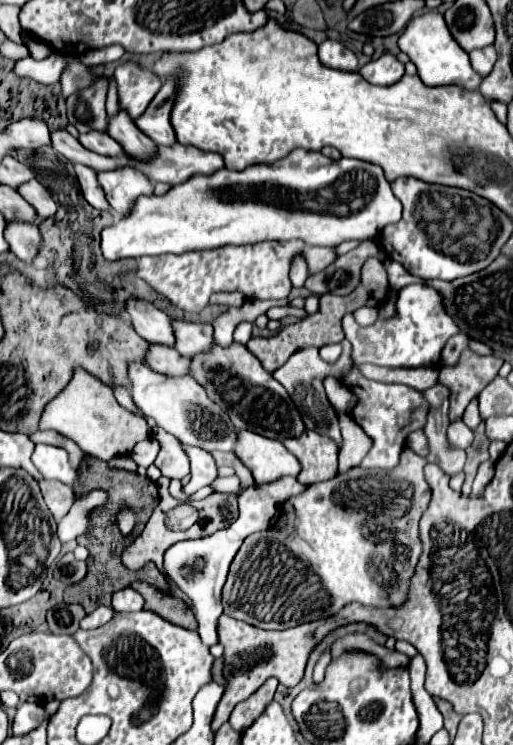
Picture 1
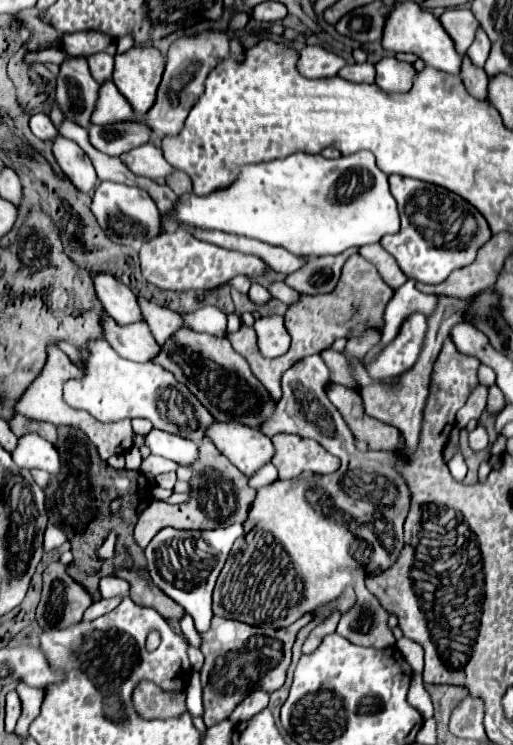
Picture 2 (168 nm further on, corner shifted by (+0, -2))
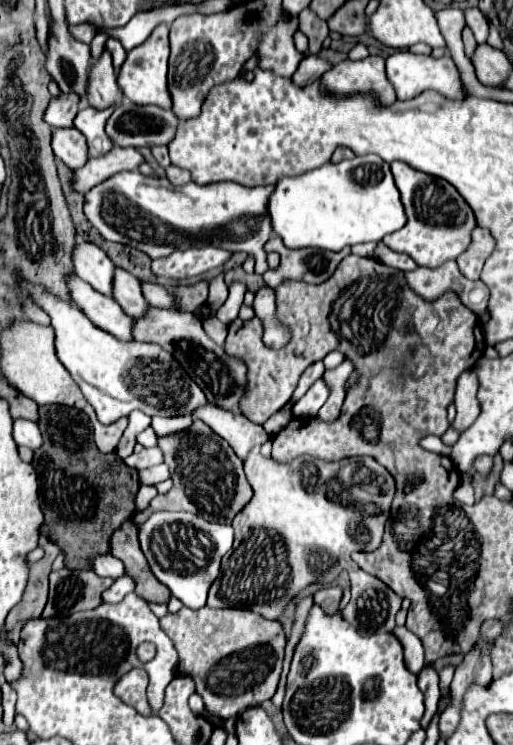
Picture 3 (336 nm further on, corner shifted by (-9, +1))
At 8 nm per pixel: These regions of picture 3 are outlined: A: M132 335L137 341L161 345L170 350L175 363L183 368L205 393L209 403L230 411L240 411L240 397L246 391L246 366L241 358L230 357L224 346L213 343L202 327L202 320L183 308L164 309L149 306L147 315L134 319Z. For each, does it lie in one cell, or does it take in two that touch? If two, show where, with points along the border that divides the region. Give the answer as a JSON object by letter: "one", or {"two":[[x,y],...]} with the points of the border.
{"A":"one"}

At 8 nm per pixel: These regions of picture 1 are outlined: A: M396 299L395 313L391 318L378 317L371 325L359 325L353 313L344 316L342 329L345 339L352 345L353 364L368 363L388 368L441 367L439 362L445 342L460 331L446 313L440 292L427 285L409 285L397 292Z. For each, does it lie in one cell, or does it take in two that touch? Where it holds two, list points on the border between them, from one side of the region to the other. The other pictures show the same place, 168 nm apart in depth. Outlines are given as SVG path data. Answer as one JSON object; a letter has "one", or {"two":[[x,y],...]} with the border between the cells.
{"A":"one"}

